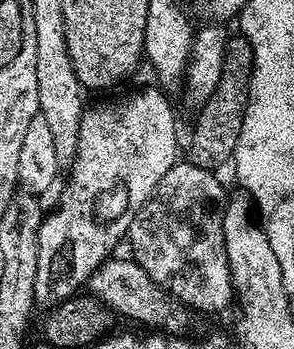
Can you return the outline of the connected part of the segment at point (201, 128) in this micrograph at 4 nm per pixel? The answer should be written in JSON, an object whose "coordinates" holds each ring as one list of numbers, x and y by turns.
{"coordinates":[[241,35,227,36,224,47,224,71,220,71,220,83,216,83,216,91,212,91,210,98,197,110,198,118,195,119,194,130,190,133,190,154,188,154,190,164,198,165,201,169,214,171,217,170,217,165,222,165,225,161,227,164,233,158,234,148,238,146,240,139,240,127,244,123,244,111,250,94,250,80,253,70,252,43,248,43,248,39]]}

